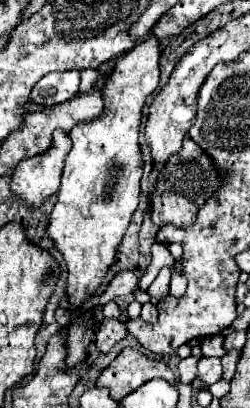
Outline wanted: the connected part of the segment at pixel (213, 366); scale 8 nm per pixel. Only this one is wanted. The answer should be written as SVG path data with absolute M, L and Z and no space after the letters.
M201 358L197 364L197 376L209 386L221 380L221 360L219 358Z

